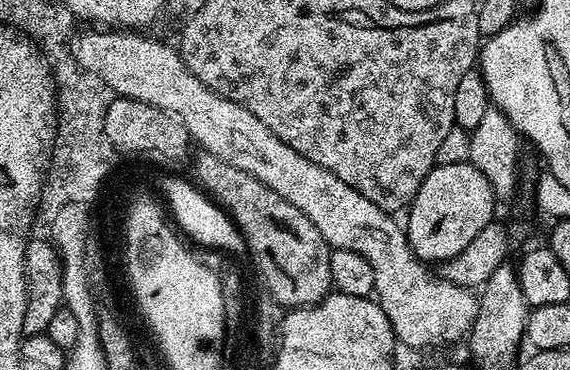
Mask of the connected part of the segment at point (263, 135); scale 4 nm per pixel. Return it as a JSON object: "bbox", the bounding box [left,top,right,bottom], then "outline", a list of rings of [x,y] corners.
{"bbox":[71,30,478,348],"outline":[[[133,30],[89,31],[93,32],[85,32],[81,37],[78,35],[71,44],[73,57],[79,62],[79,66],[103,78],[103,82],[107,82],[107,86],[111,86],[111,90],[118,97],[147,102],[151,106],[170,112],[183,122],[183,126],[189,131],[190,141],[200,151],[215,154],[215,158],[223,158],[223,162],[235,166],[235,170],[247,170],[247,174],[259,178],[259,182],[275,190],[279,198],[287,198],[291,206],[303,210],[303,214],[311,218],[315,230],[323,234],[330,249],[355,250],[355,254],[363,254],[363,258],[371,262],[371,270],[375,270],[375,299],[380,304],[383,314],[387,314],[393,327],[393,335],[404,347],[406,344],[409,348],[435,348],[439,344],[449,344],[452,340],[464,341],[468,337],[477,318],[478,297],[470,289],[455,286],[443,278],[435,280],[429,274],[430,269],[418,260],[417,255],[411,250],[406,229],[402,225],[400,228],[390,213],[375,206],[375,202],[367,202],[367,198],[363,198],[359,190],[335,178],[331,170],[323,170],[323,166],[315,166],[315,162],[291,150],[291,146],[275,138],[275,134],[271,134],[271,130],[267,130],[267,126],[263,126],[263,122],[259,122],[259,118],[255,118],[251,110],[203,86],[203,82],[199,82],[199,78],[195,78],[195,74],[191,74],[191,70],[181,61],[180,51],[176,47],[168,48],[167,45],[152,40],[149,34],[138,34]]]}

